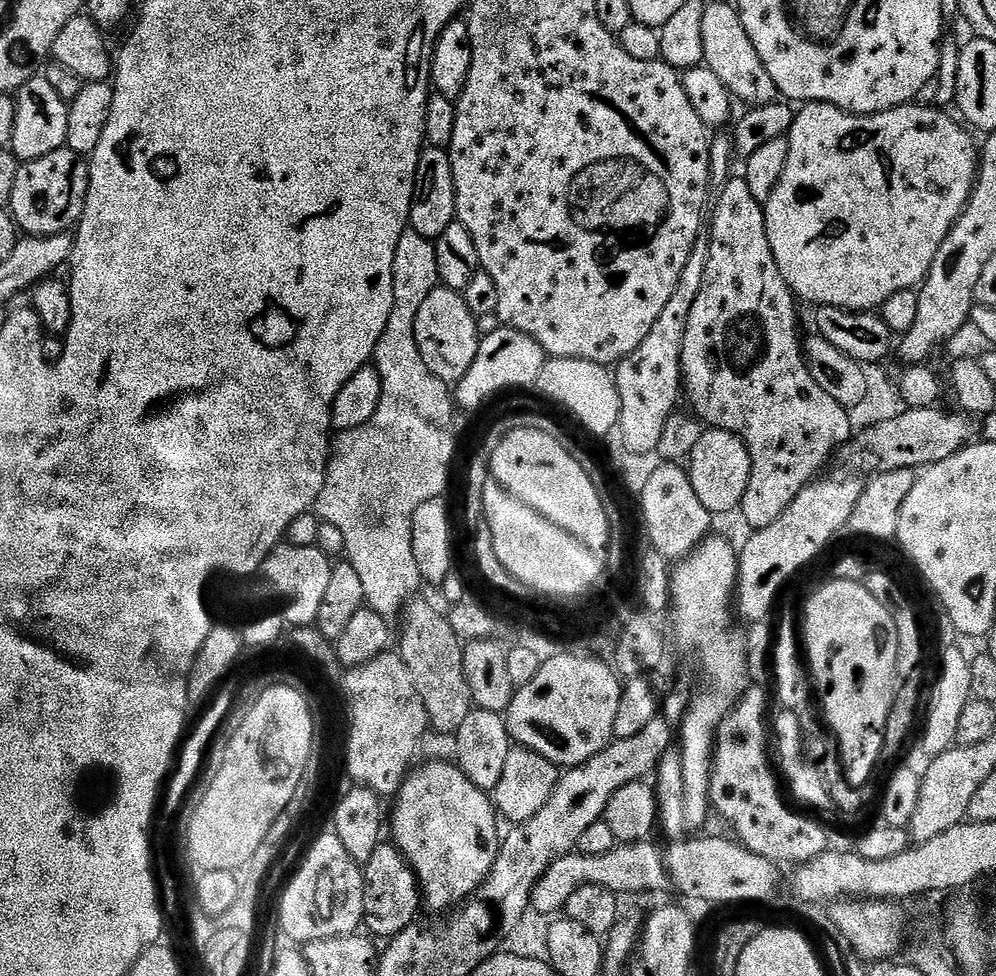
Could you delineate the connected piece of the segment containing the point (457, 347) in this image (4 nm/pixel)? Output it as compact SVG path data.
M443 286L426 294L414 322L414 338L422 354L422 362L445 384L459 382L474 362L480 349L482 332L476 329L478 317L466 306L463 295Z

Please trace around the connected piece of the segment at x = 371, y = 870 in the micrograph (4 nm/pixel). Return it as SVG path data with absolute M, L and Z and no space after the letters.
M381 842L376 847L370 862L363 865L364 873L364 922L363 927L373 937L397 936L409 928L417 919L416 911L422 908L422 893L412 867L401 854L399 848L388 842Z

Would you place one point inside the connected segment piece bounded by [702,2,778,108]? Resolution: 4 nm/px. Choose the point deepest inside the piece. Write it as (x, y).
(728, 51)

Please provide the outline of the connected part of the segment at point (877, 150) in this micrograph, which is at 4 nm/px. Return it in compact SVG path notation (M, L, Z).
M815 102L805 103L801 108L804 109L796 112L792 128L786 137L790 146L786 170L782 170L778 186L774 186L774 194L770 194L770 198L763 201L766 238L770 238L774 262L778 262L778 270L788 283L788 289L803 303L805 300L806 303L812 304L811 306L845 308L851 312L879 309L880 305L886 302L886 298L890 298L890 294L898 294L907 288L915 289L928 277L928 271L934 258L938 258L942 242L946 242L946 238L952 233L952 228L968 204L972 187L976 185L978 144L968 137L969 129L959 119L951 120L947 111L935 106L928 107L913 102L900 108L876 112L872 116L857 116L855 112L843 112L832 104Z

